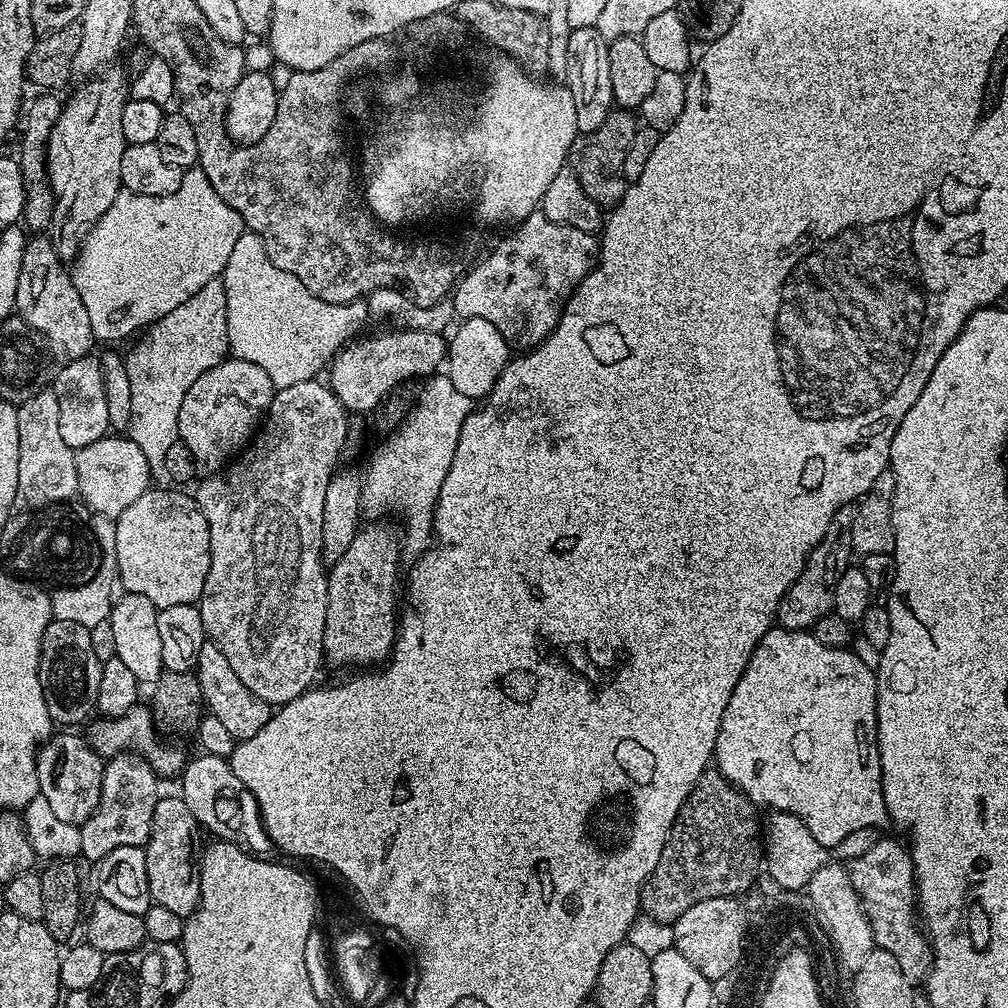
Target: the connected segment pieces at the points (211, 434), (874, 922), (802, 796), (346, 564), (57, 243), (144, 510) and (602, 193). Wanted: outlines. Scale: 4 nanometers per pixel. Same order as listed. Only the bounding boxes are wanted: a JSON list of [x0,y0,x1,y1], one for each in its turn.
[[178,358,273,477],[846,840,932,982],[714,626,889,850],[323,527,402,666],[47,67,130,262],[115,488,209,610],[567,106,638,210]]

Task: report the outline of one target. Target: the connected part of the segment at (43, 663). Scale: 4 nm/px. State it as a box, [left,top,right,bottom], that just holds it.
[40,618,104,726]

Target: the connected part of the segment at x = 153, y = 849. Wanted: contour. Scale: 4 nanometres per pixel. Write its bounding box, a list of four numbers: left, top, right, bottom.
[146,795,200,918]

